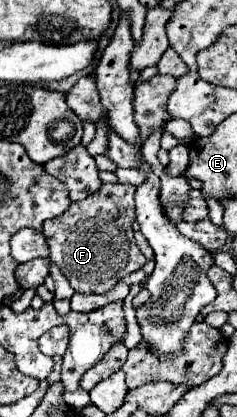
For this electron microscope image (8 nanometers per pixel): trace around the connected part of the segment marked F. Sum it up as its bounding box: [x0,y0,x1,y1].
[43,184,147,294]

